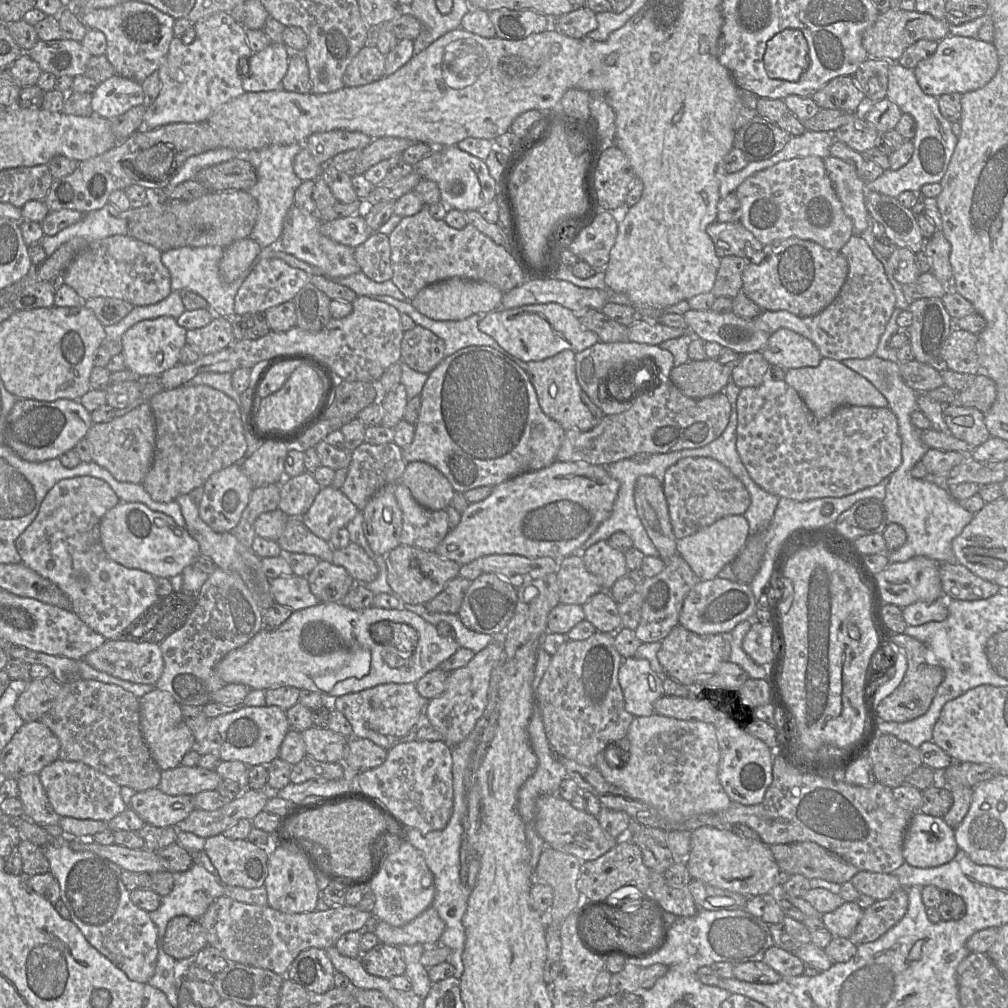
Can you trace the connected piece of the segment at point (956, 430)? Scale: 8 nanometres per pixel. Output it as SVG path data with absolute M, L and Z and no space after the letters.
M943 405L944 420L956 438L976 448L991 437L985 424L985 413L972 407Z

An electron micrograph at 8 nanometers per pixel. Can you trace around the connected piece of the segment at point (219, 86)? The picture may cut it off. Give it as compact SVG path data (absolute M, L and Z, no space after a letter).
M225 12L207 16L193 24L193 28L195 37L192 42L184 43L179 37L173 37L171 40L168 53L158 69L161 81L159 95L147 108L140 130L153 130L166 124L180 122L207 122L219 107L245 93L238 72L238 63L240 59L252 55L246 40L246 29Z

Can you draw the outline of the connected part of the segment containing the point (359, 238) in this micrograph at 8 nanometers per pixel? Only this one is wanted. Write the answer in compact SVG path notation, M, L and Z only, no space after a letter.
M363 213L359 216L322 221L320 232L331 240L351 248L362 244L372 234Z

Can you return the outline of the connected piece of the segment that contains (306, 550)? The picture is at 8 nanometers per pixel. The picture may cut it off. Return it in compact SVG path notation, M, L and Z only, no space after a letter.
M288 517L285 529L277 543L284 554L310 554L315 555L319 560L332 562L333 547L311 532L301 518Z

